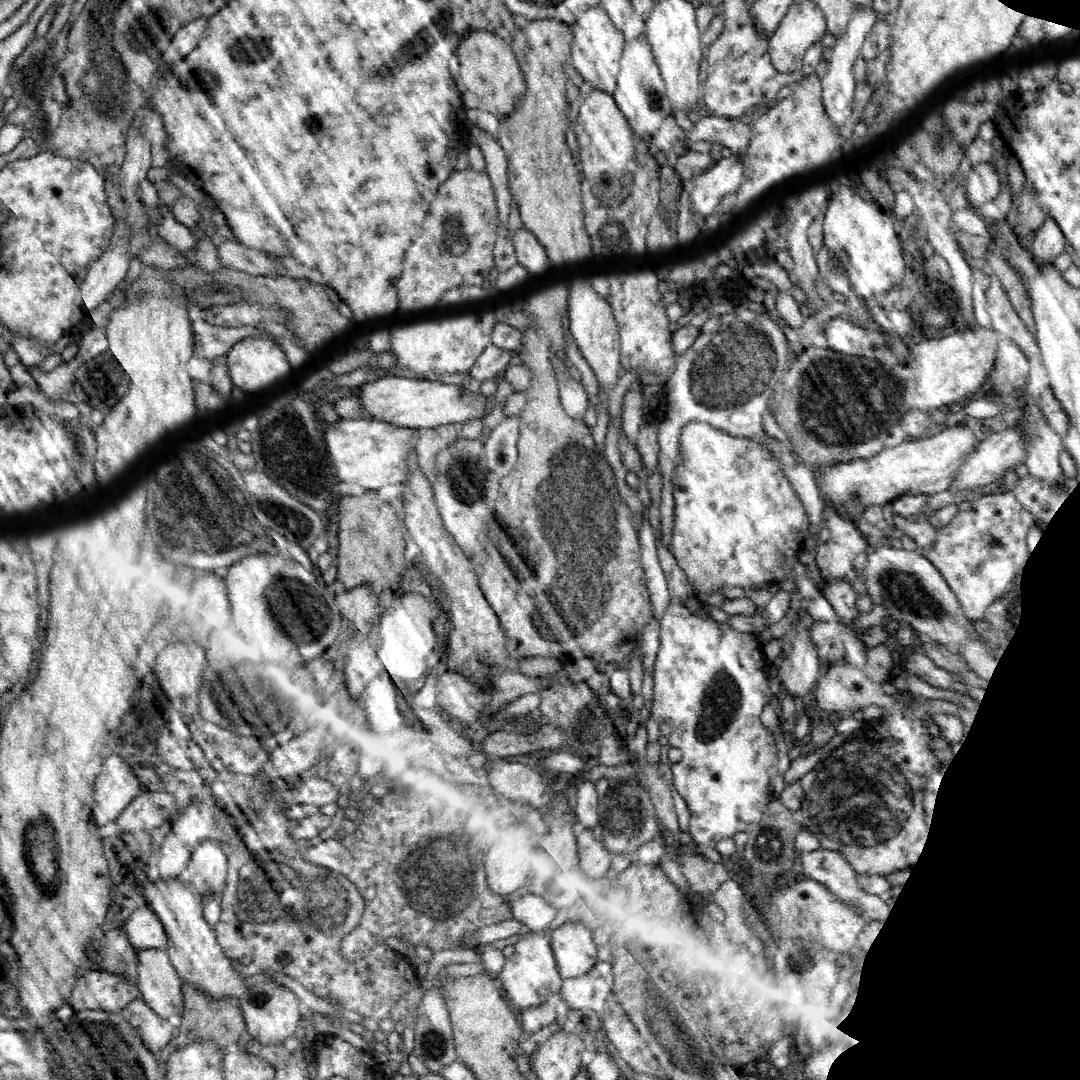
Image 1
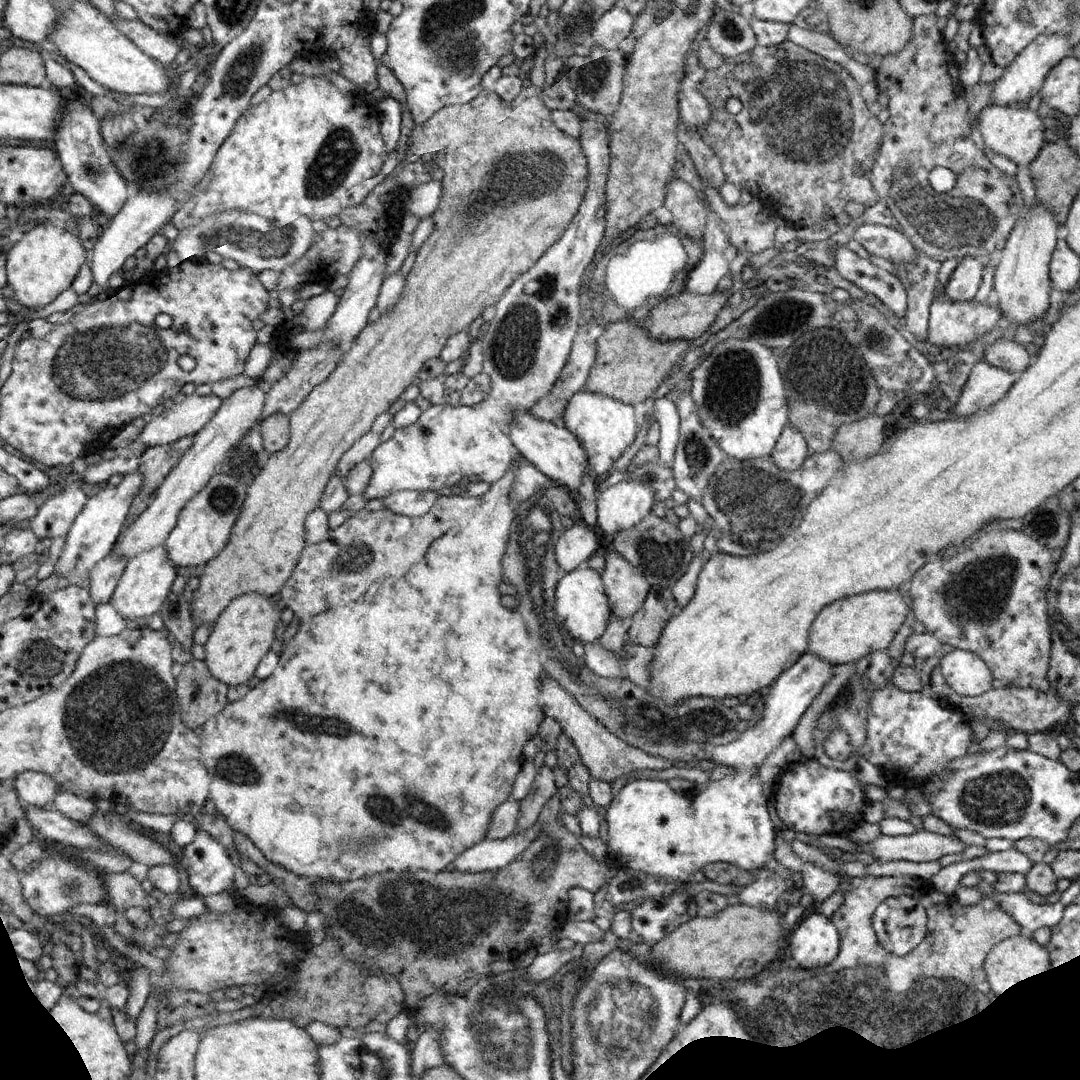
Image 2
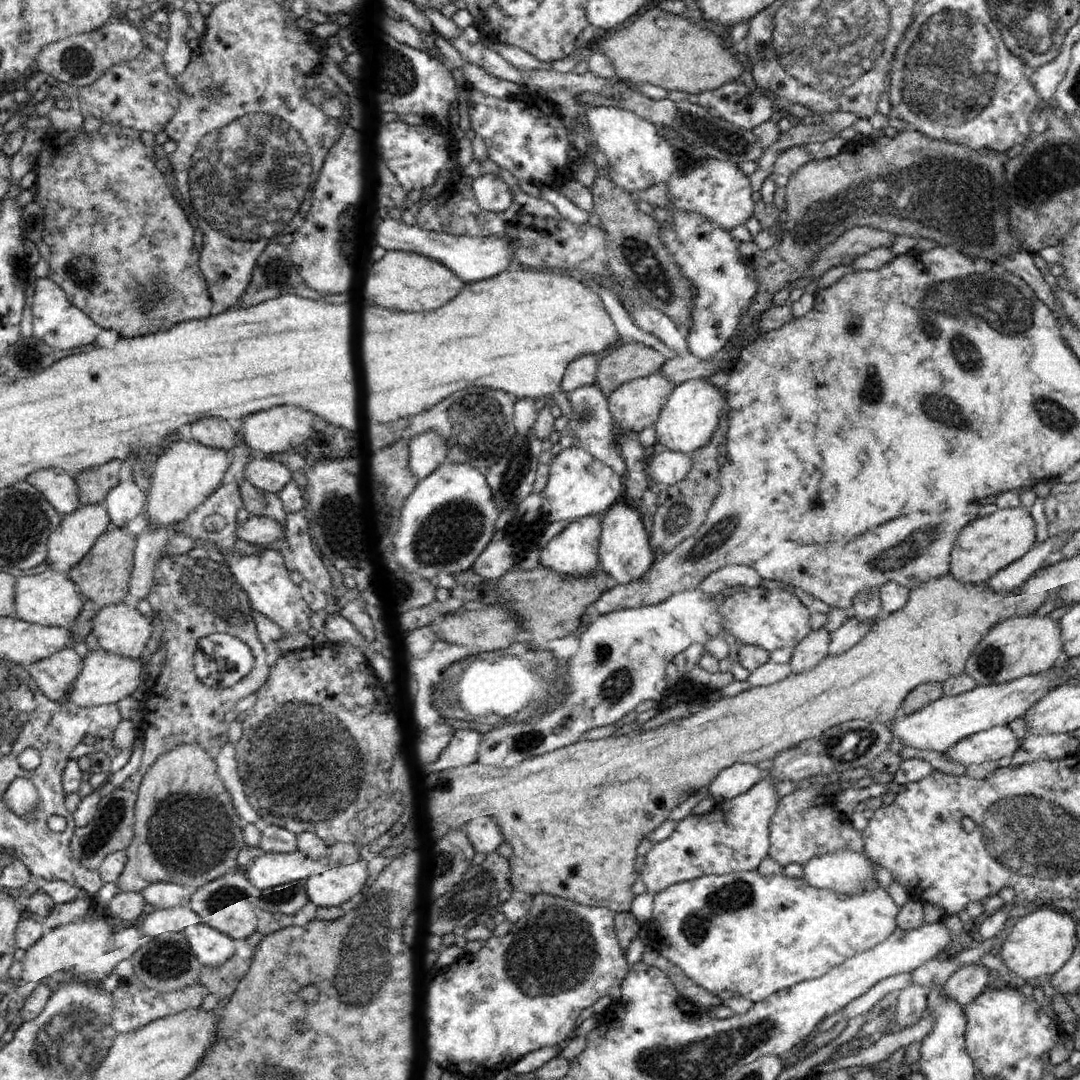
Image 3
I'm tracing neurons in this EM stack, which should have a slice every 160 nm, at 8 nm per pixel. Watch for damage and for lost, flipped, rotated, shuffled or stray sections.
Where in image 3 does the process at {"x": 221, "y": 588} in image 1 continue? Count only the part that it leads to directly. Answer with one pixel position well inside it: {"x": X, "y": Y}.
{"x": 427, "y": 451}

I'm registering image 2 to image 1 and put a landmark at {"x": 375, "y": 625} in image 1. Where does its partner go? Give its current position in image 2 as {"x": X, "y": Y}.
{"x": 688, "y": 282}

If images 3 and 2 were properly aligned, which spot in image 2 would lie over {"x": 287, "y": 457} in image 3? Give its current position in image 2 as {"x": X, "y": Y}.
{"x": 941, "y": 379}

